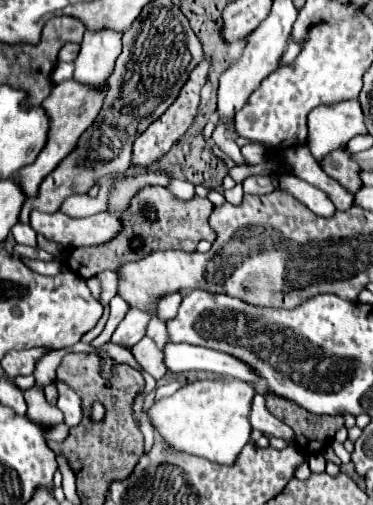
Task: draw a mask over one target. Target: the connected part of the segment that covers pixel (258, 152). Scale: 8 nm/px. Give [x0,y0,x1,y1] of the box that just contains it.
[242,143,266,165]

